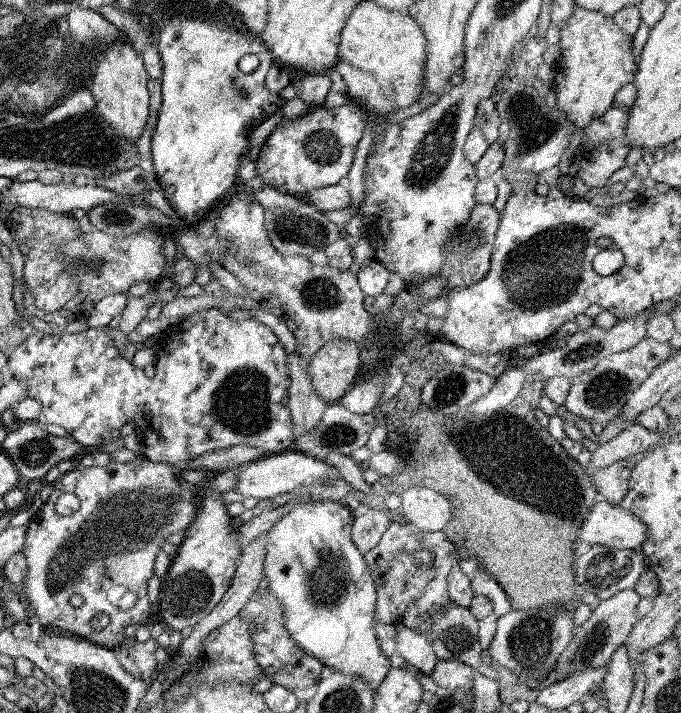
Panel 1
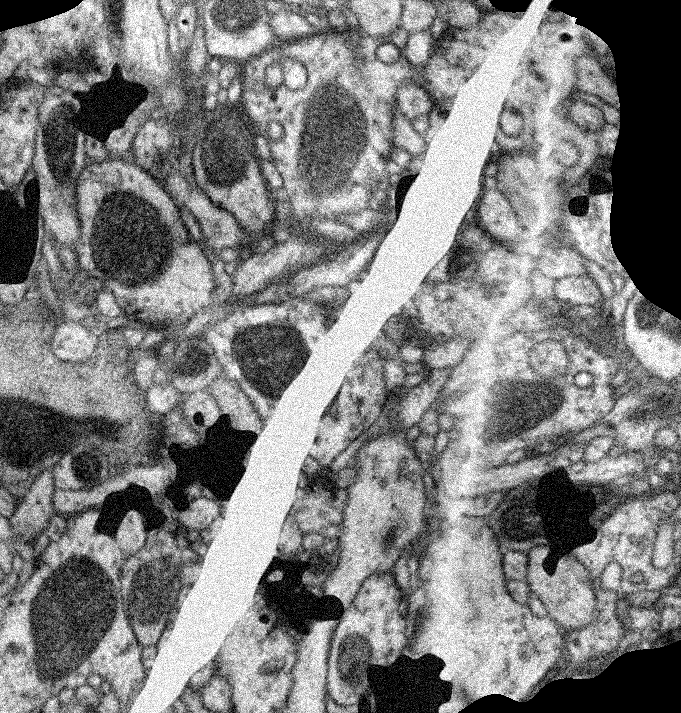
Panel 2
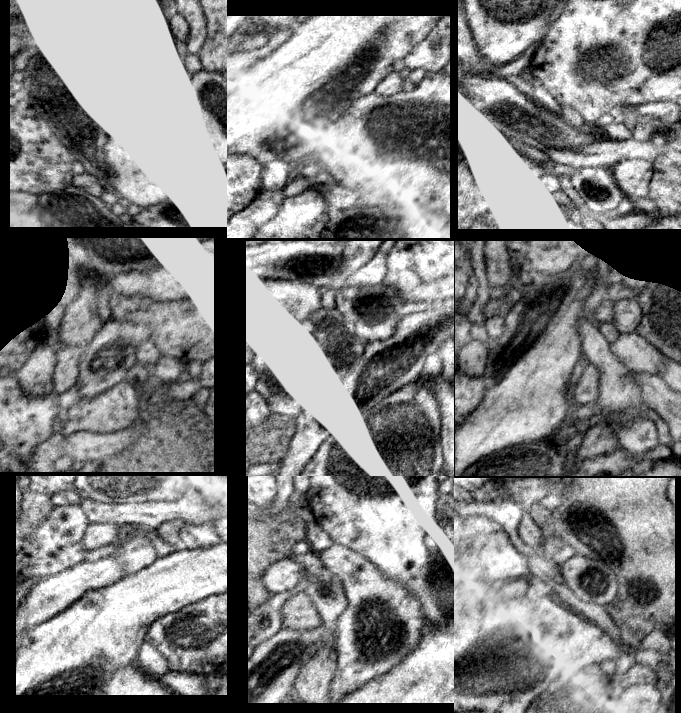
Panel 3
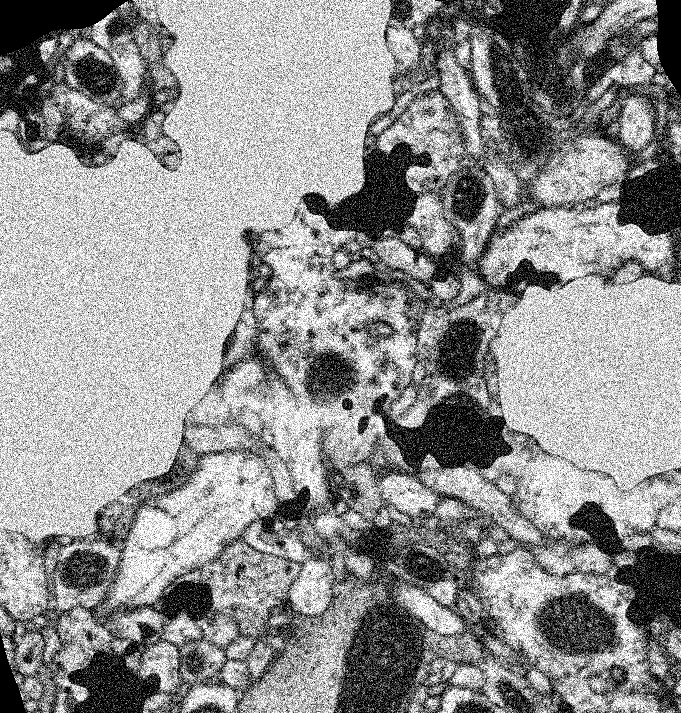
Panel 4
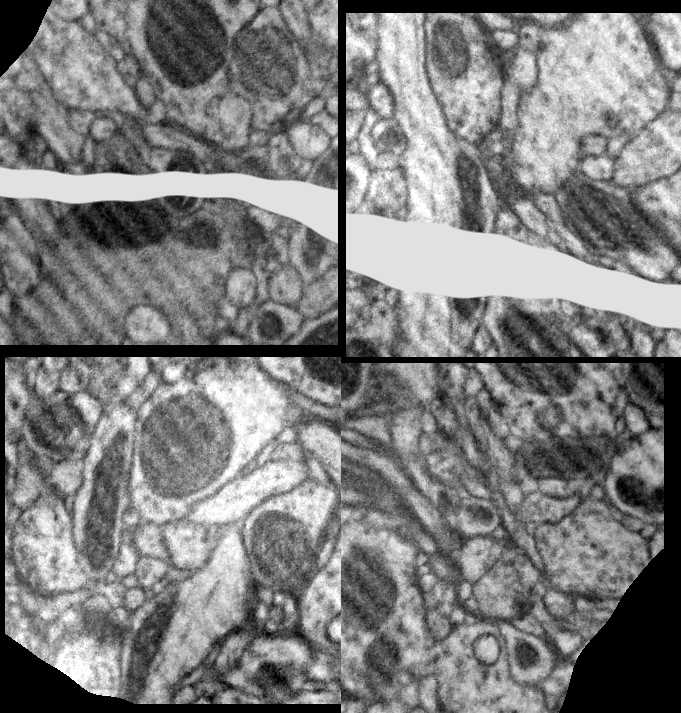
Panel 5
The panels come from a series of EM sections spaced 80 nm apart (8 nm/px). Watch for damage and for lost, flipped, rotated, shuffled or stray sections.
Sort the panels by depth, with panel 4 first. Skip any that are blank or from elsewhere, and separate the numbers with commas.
4, 1, 2, 5, 3

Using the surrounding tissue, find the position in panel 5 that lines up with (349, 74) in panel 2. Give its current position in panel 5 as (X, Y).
(377, 647)

